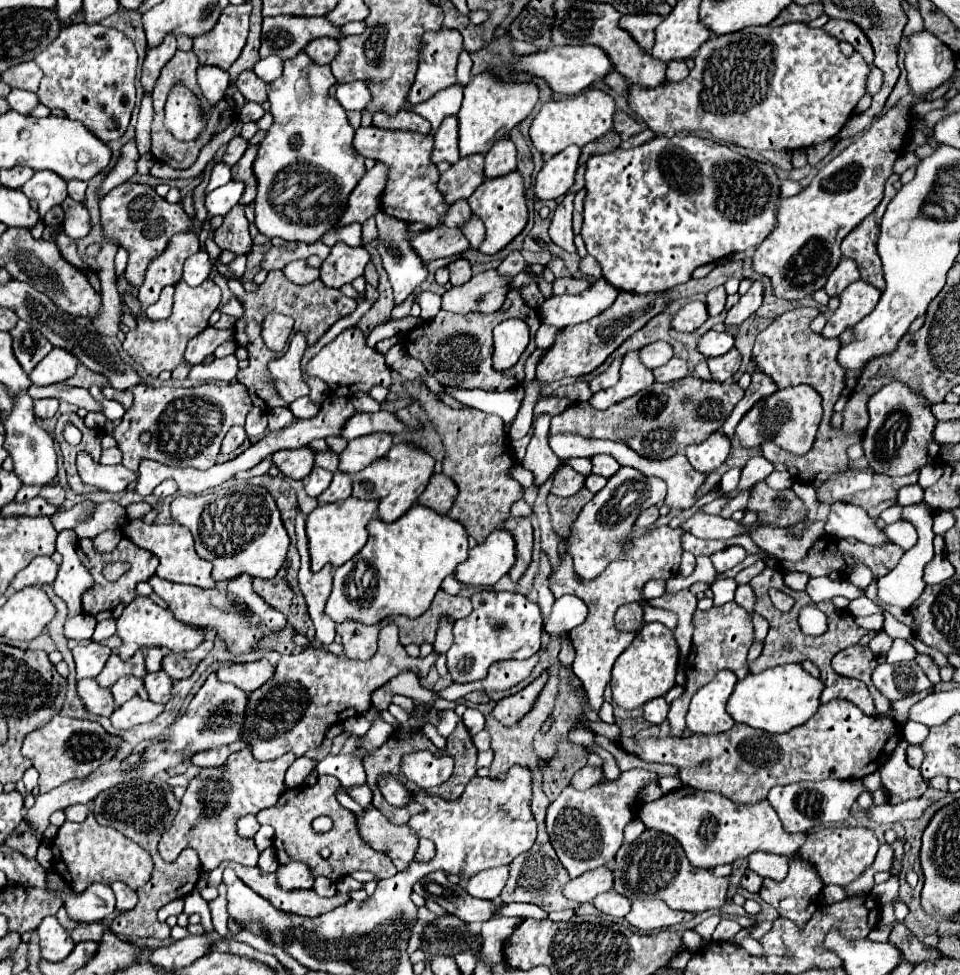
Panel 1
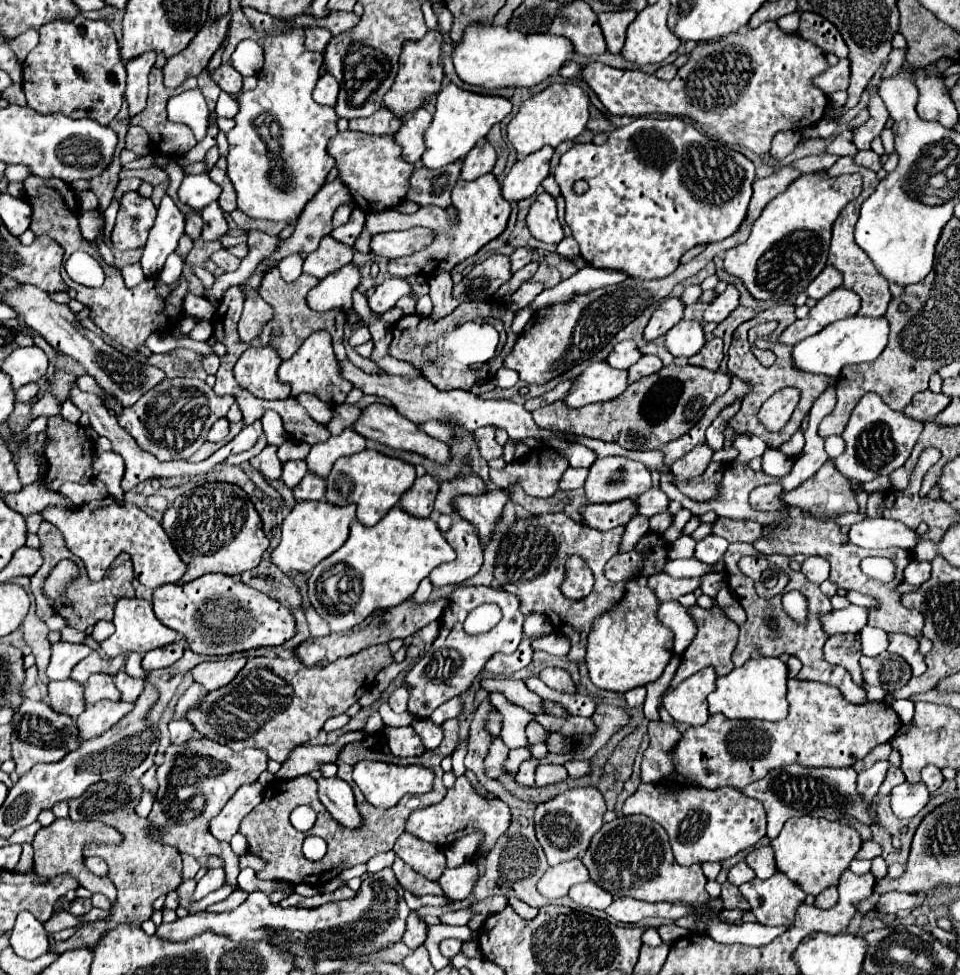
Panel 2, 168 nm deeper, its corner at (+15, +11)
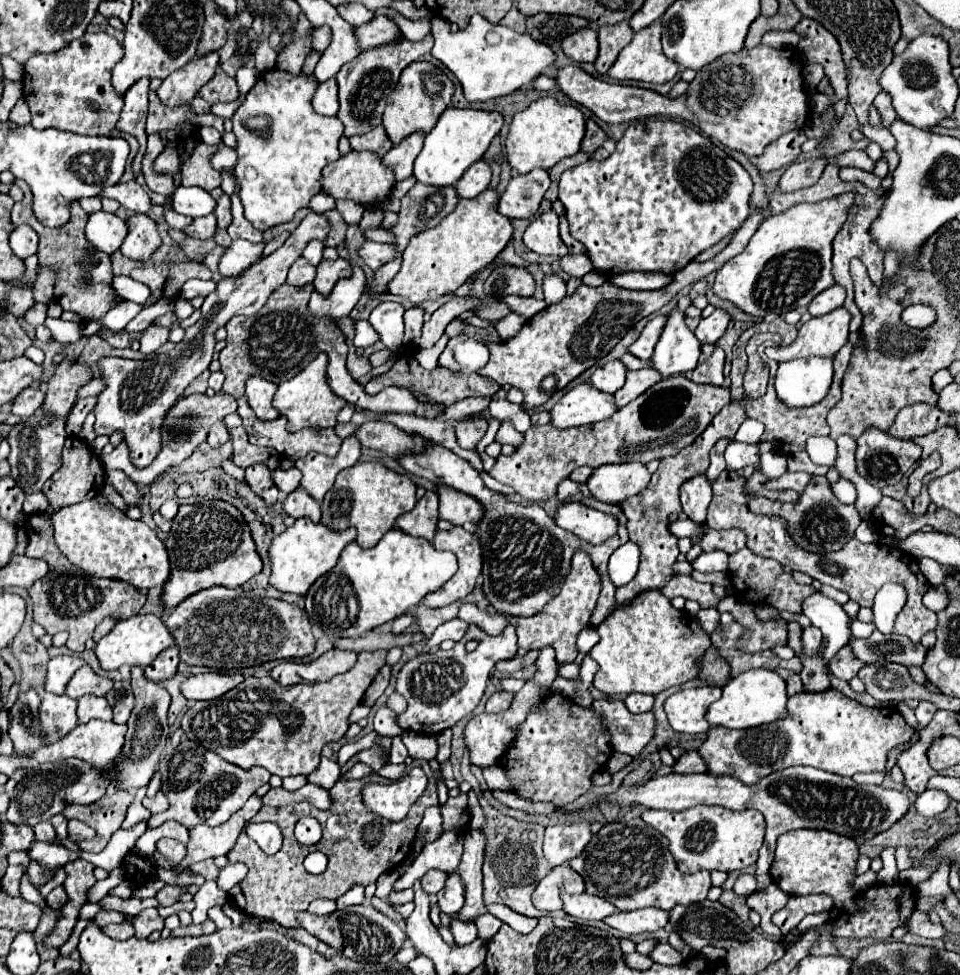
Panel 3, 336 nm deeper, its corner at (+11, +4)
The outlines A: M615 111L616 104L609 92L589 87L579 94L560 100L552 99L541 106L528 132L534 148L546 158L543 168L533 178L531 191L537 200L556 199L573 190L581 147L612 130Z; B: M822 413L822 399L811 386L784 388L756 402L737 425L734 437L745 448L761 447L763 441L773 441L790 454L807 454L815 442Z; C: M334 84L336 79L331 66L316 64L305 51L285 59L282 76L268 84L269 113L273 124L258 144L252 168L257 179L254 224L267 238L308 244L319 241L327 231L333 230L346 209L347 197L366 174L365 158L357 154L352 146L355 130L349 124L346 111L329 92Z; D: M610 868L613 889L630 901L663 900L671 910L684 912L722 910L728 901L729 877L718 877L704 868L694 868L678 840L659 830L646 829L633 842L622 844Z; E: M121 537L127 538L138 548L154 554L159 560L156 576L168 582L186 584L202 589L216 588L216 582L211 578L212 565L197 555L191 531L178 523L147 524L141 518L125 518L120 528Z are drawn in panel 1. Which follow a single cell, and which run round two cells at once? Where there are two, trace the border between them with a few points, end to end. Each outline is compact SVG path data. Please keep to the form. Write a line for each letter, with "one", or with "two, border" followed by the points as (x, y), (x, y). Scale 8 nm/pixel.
A: two, border (580, 147), (576, 144), (571, 144), (546, 158)
B: one
C: one
D: one
E: one

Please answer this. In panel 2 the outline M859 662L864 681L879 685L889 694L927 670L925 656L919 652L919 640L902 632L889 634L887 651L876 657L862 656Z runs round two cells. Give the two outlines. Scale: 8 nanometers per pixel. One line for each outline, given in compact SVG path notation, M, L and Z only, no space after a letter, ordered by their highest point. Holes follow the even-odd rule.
M902 632L889 634L887 650L902 656L908 662L908 666L911 667L914 677L922 675L927 670L925 656L919 652L919 640L917 638Z
M888 650L876 657L862 656L859 662L864 681L871 686L879 685L889 694L905 687L914 677L908 662Z

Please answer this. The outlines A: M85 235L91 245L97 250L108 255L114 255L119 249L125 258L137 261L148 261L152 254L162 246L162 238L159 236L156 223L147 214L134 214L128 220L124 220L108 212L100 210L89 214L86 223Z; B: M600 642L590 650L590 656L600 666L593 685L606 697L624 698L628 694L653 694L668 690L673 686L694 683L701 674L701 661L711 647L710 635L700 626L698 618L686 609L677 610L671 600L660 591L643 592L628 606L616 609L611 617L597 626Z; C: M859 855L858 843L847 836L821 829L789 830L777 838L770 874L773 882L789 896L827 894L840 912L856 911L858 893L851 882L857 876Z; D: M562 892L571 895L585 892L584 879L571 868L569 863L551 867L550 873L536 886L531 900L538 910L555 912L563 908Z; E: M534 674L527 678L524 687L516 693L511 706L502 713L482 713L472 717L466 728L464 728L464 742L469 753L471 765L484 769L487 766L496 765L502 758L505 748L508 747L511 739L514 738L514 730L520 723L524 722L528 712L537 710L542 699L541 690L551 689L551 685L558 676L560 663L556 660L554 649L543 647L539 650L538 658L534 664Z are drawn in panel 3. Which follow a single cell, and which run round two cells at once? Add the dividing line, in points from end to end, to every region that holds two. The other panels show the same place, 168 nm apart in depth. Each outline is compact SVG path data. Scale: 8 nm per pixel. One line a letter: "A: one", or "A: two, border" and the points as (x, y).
A: two, border (125, 220), (126, 235), (120, 244), (120, 248)
B: one
C: one
D: one
E: one

